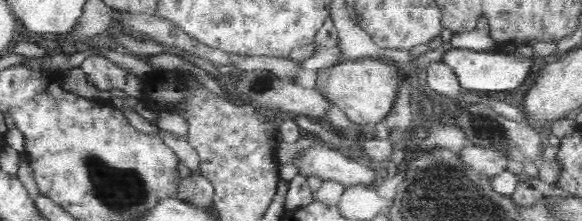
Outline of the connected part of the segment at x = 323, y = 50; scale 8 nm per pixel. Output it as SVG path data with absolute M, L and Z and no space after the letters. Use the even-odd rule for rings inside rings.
M329 16L318 36L316 36L316 41L314 45L318 46L318 54L312 56L312 58L307 58L307 60L302 60L298 64L298 69L302 71L318 71L320 68L326 68L326 66L332 66L336 64L335 58L335 44L337 39L337 28L332 20L332 17Z

